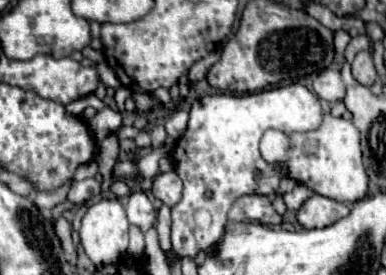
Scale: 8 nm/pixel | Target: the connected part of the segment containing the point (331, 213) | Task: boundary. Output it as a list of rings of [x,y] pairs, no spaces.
[[[315,194],[299,208],[297,220],[303,228],[325,228],[335,224],[339,218],[347,214],[349,214],[349,206]]]

